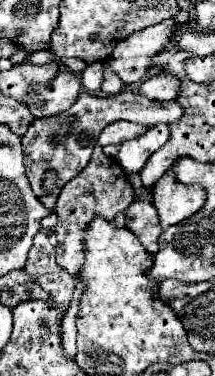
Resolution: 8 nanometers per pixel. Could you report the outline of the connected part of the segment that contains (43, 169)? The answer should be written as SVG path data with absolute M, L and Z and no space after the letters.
M122 91L112 97L96 97L90 93L80 93L76 103L68 111L64 111L62 115L34 119L26 135L22 137L26 175L34 195L40 199L40 203L46 209L54 209L60 189L88 165L92 149L96 145L98 131L102 131L106 123L126 119L138 125L152 127L158 123L170 123L180 117L182 117L182 107L174 101L162 101L162 103L150 101L130 91Z

